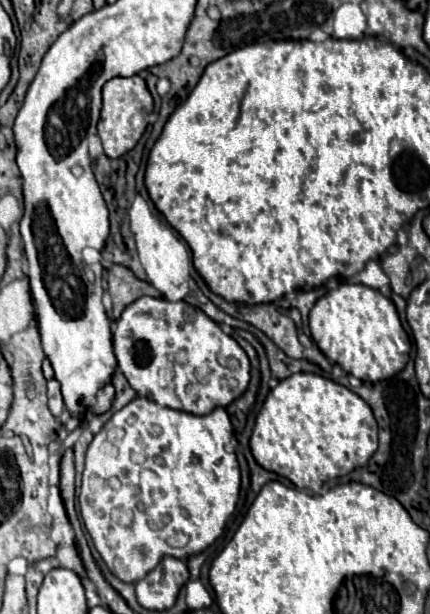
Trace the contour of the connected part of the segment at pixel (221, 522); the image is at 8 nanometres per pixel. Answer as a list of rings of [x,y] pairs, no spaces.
[[[136,397],[126,407],[116,411],[110,417],[110,421],[102,427],[102,431],[94,437],[94,441],[90,443],[90,447],[86,451],[86,467],[84,467],[82,487],[80,487],[80,495],[78,495],[80,515],[82,515],[82,521],[84,521],[84,527],[90,533],[92,543],[98,549],[100,557],[104,559],[106,567],[120,581],[136,583],[136,581],[144,579],[154,567],[158,567],[162,557],[188,559],[194,553],[202,553],[208,545],[212,545],[222,535],[228,517],[235,510],[238,493],[240,493],[240,469],[238,469],[235,453],[228,451],[228,443],[230,441],[232,441],[232,425],[230,425],[230,419],[228,419],[228,415],[226,415],[226,411],[222,407],[214,409],[212,413],[208,413],[204,417],[198,417],[198,415],[174,411],[174,409],[168,409],[168,407],[160,407],[158,403],[154,403],[150,399],[144,399],[144,397]]]

